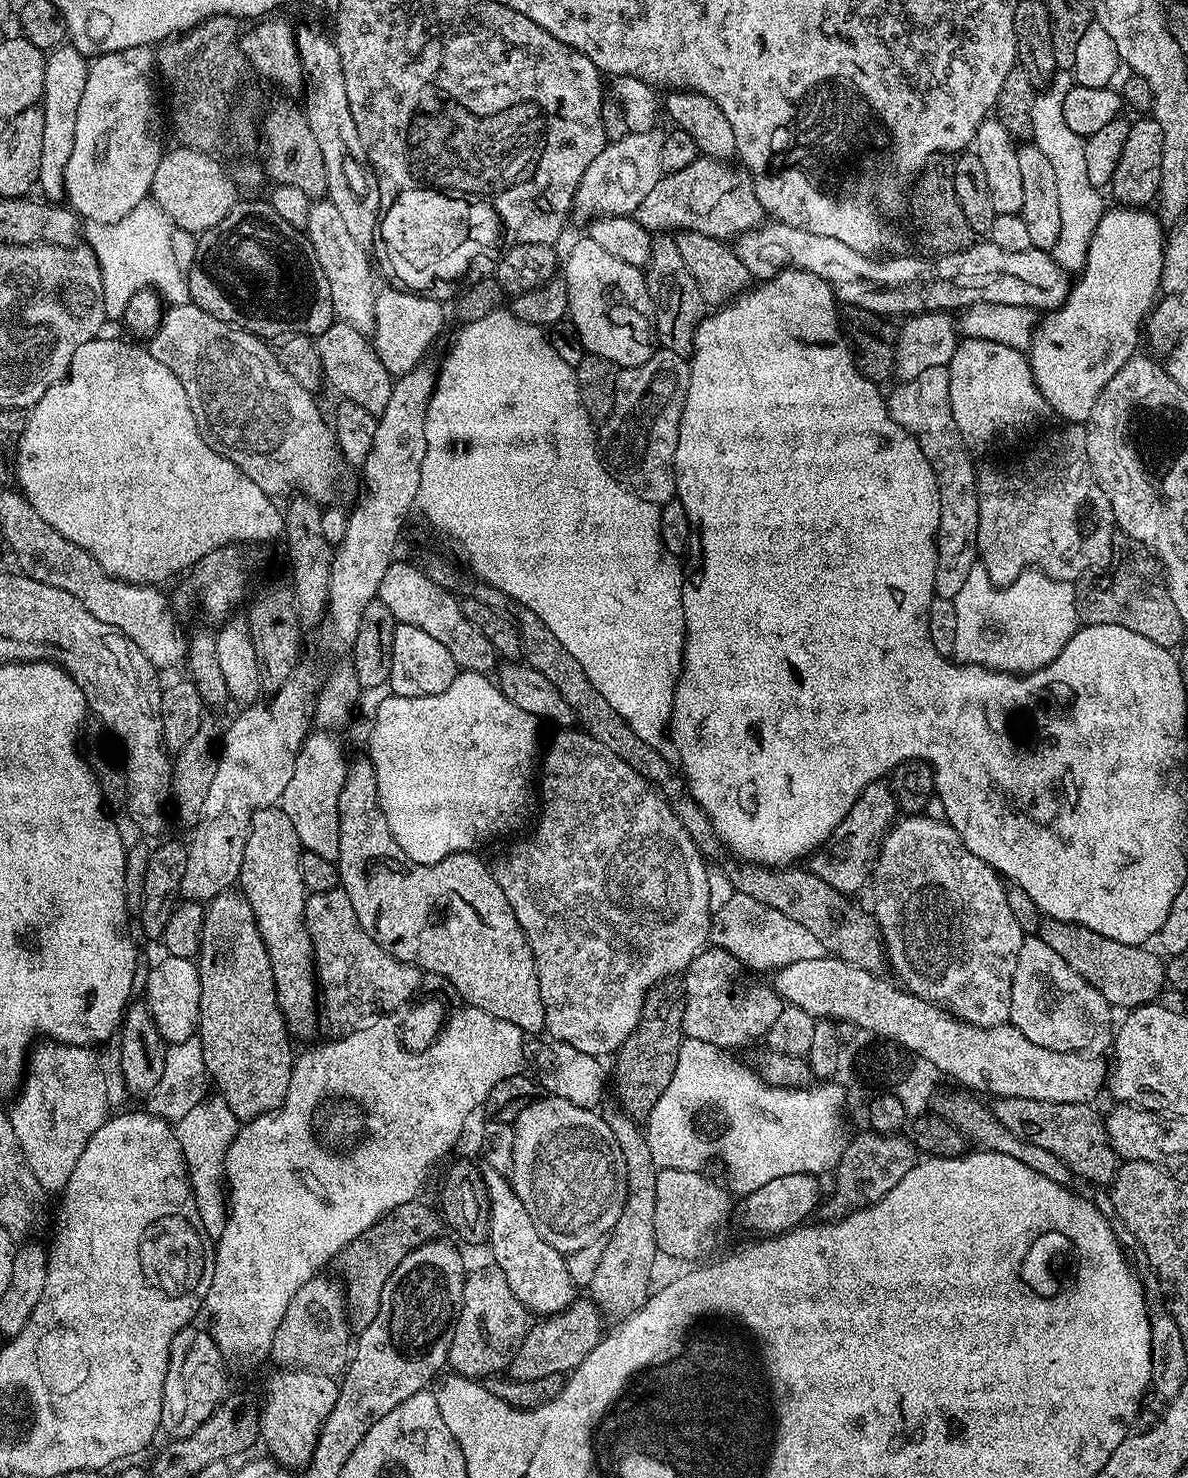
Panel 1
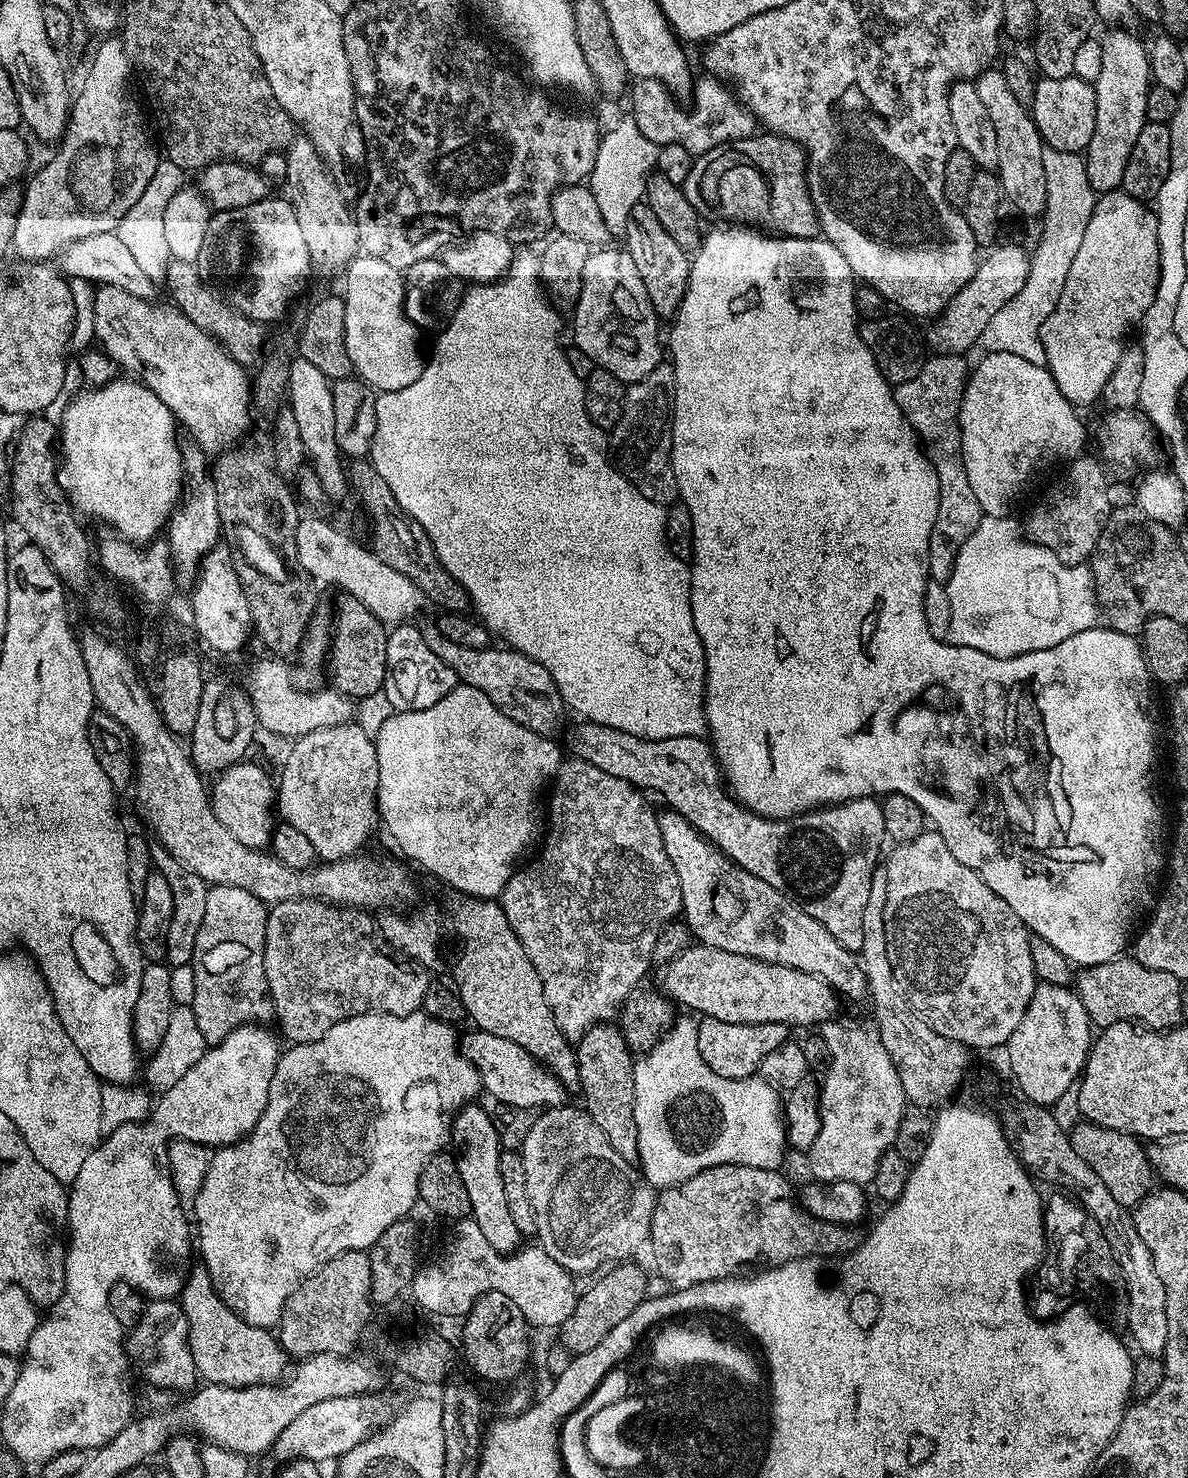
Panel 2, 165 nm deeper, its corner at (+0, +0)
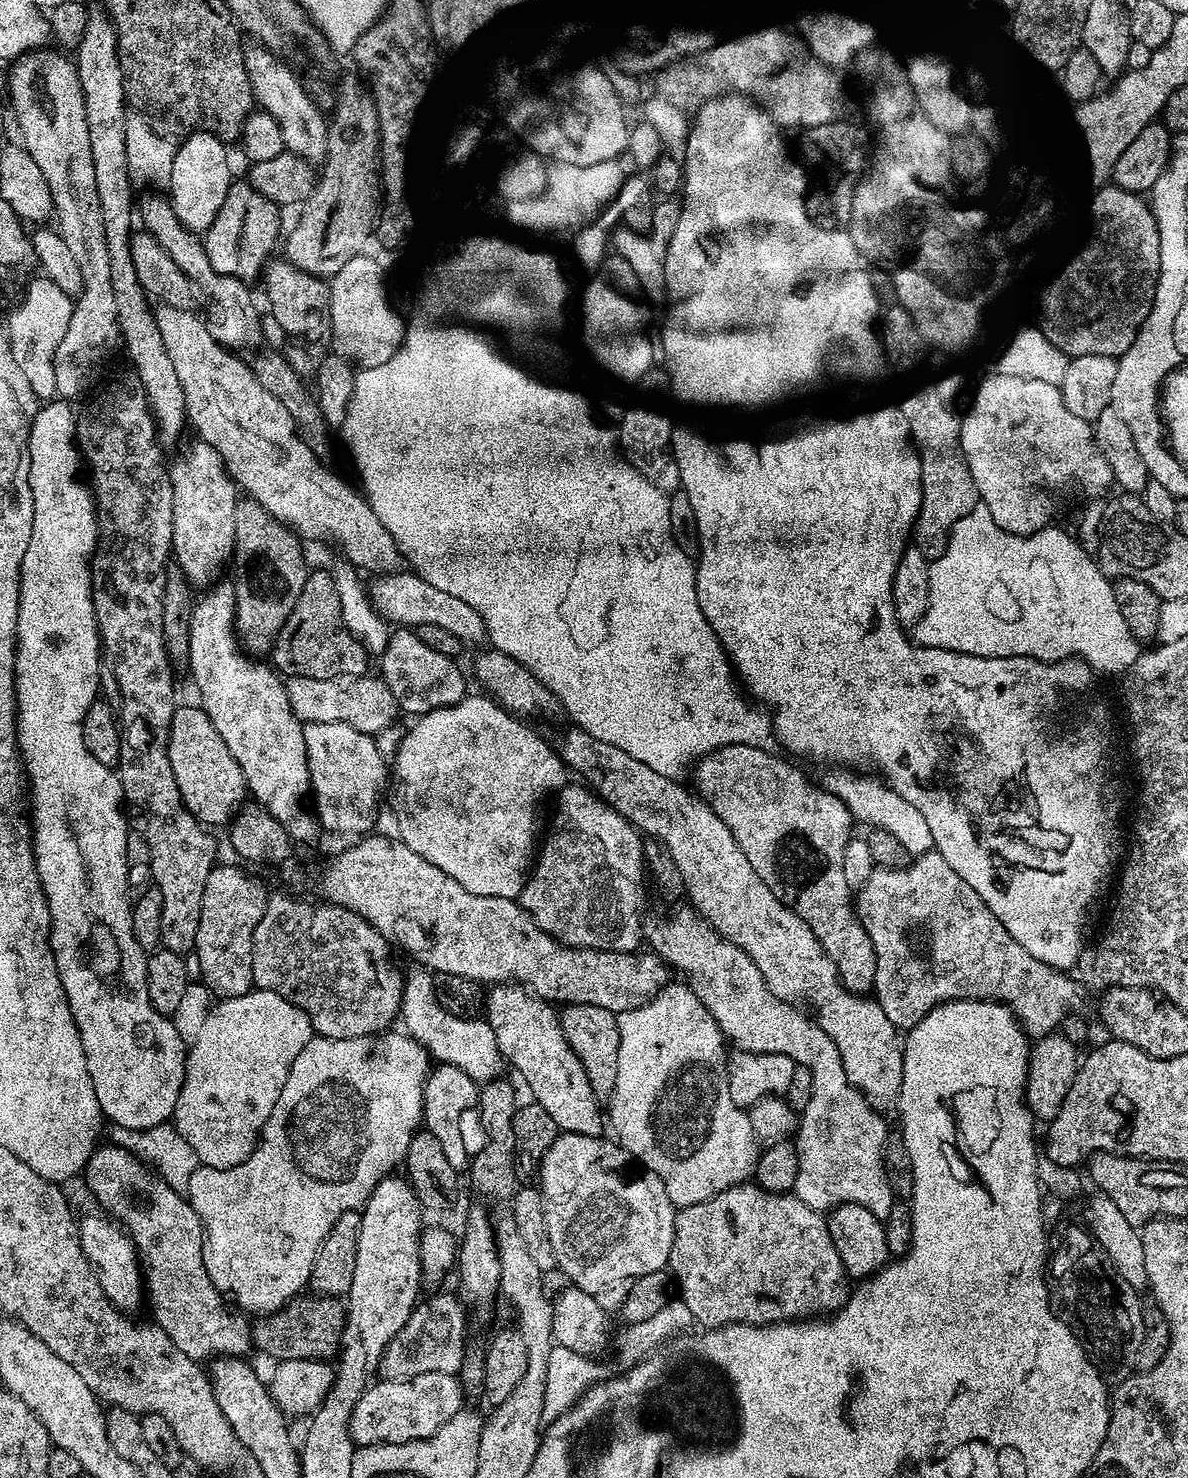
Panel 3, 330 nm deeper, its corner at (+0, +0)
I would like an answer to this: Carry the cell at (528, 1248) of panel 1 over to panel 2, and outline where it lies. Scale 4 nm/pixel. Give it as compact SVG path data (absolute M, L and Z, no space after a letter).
M479 1103L465 1104L452 1118L451 1143L456 1143L454 1155L458 1166L458 1175L466 1185L466 1195L472 1207L471 1219L478 1222L482 1234L486 1234L486 1242L494 1246L501 1254L511 1254L521 1247L522 1237L518 1226L514 1226L510 1209L506 1207L506 1189L502 1187L502 1170L498 1170L501 1146L498 1130L494 1130L494 1122L486 1107L479 1108Z

